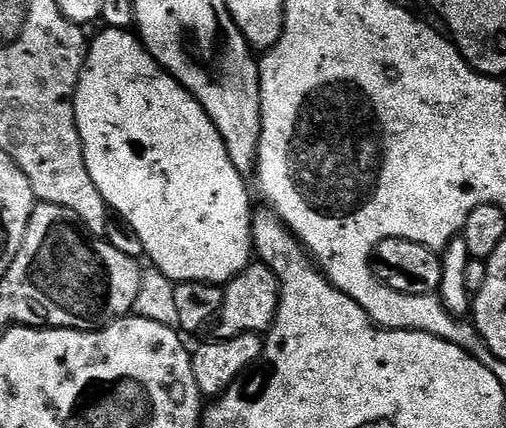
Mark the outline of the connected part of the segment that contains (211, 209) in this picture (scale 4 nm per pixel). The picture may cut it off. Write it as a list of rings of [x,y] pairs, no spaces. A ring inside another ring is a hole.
[[[108,27],[102,28],[102,30],[102,33],[94,41],[92,38],[88,42],[85,67],[81,70],[77,91],[73,94],[73,110],[77,120],[77,130],[83,147],[85,166],[91,175],[91,183],[95,183],[95,187],[99,187],[99,195],[103,195],[106,206],[112,212],[114,209],[122,217],[120,220],[127,226],[128,232],[142,245],[144,256],[153,260],[151,265],[154,270],[161,272],[172,283],[194,281],[195,283],[224,286],[232,277],[239,276],[249,268],[251,258],[255,253],[253,247],[254,210],[249,207],[249,193],[243,183],[243,175],[231,163],[223,139],[219,135],[215,123],[211,123],[207,111],[203,111],[200,103],[186,89],[183,89],[171,74],[165,72],[158,65],[157,60],[142,45],[141,38],[137,36],[136,32]]]

